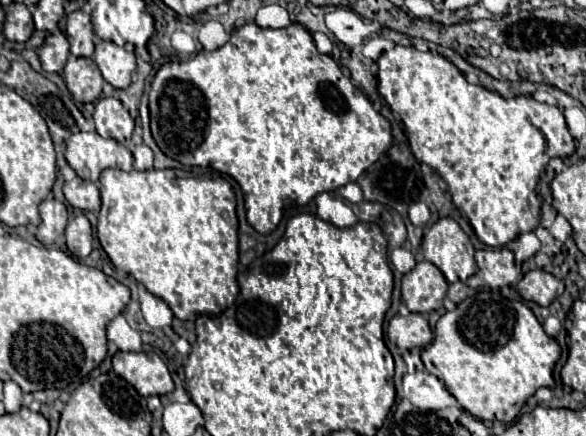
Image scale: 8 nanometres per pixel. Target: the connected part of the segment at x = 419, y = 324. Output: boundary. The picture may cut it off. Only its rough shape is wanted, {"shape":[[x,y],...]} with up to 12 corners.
{"shape":[[423,314],[393,316],[387,336],[399,348],[433,340]]}

